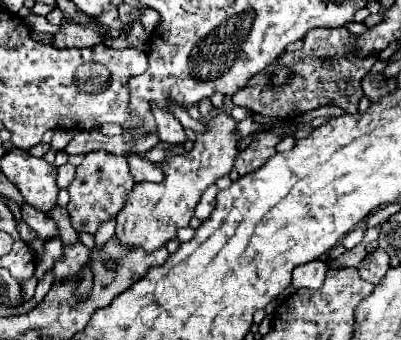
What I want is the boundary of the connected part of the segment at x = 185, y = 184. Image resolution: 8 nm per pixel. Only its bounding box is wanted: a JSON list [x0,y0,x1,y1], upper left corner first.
[115,112,241,252]

